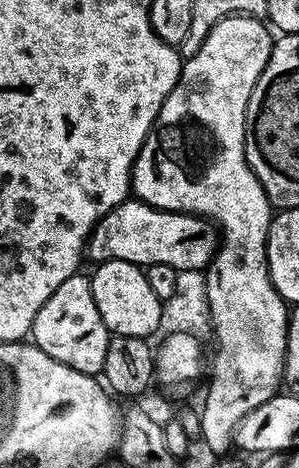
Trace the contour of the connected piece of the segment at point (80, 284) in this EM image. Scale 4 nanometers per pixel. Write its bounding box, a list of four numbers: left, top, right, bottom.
[29,274,109,377]

